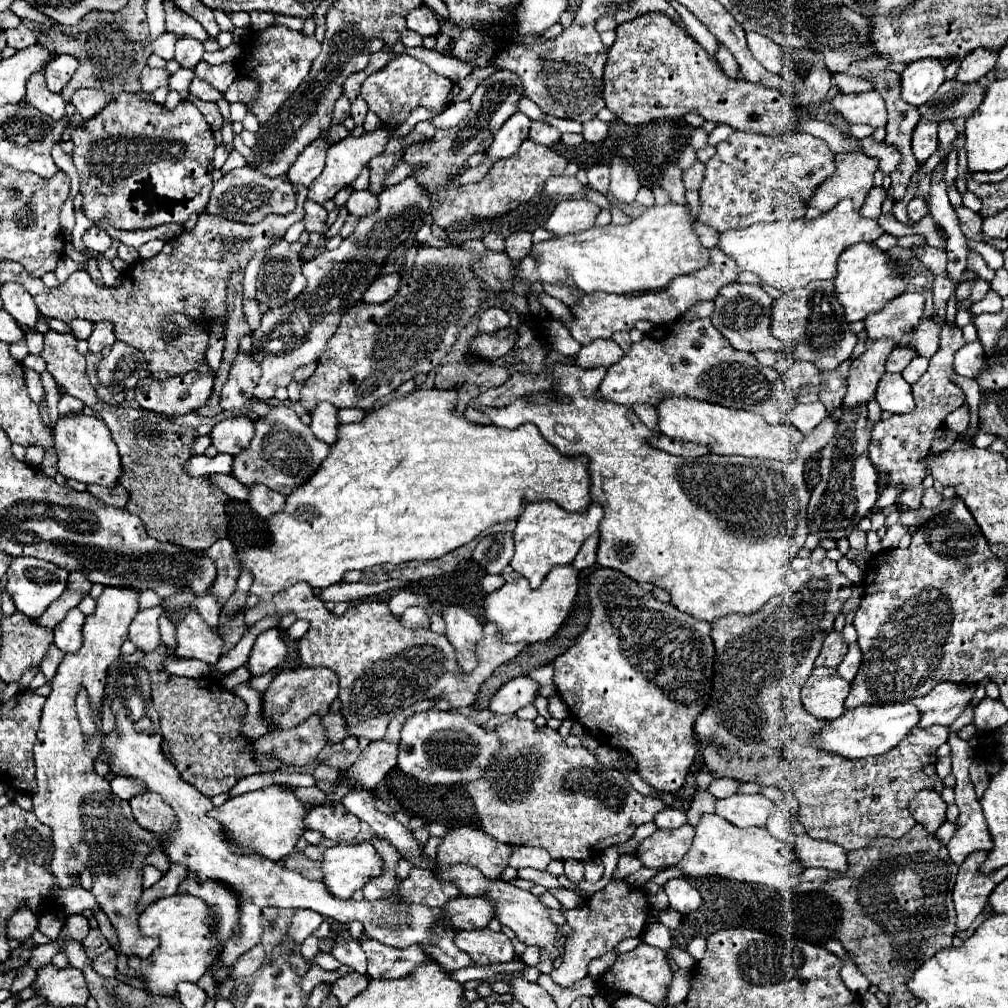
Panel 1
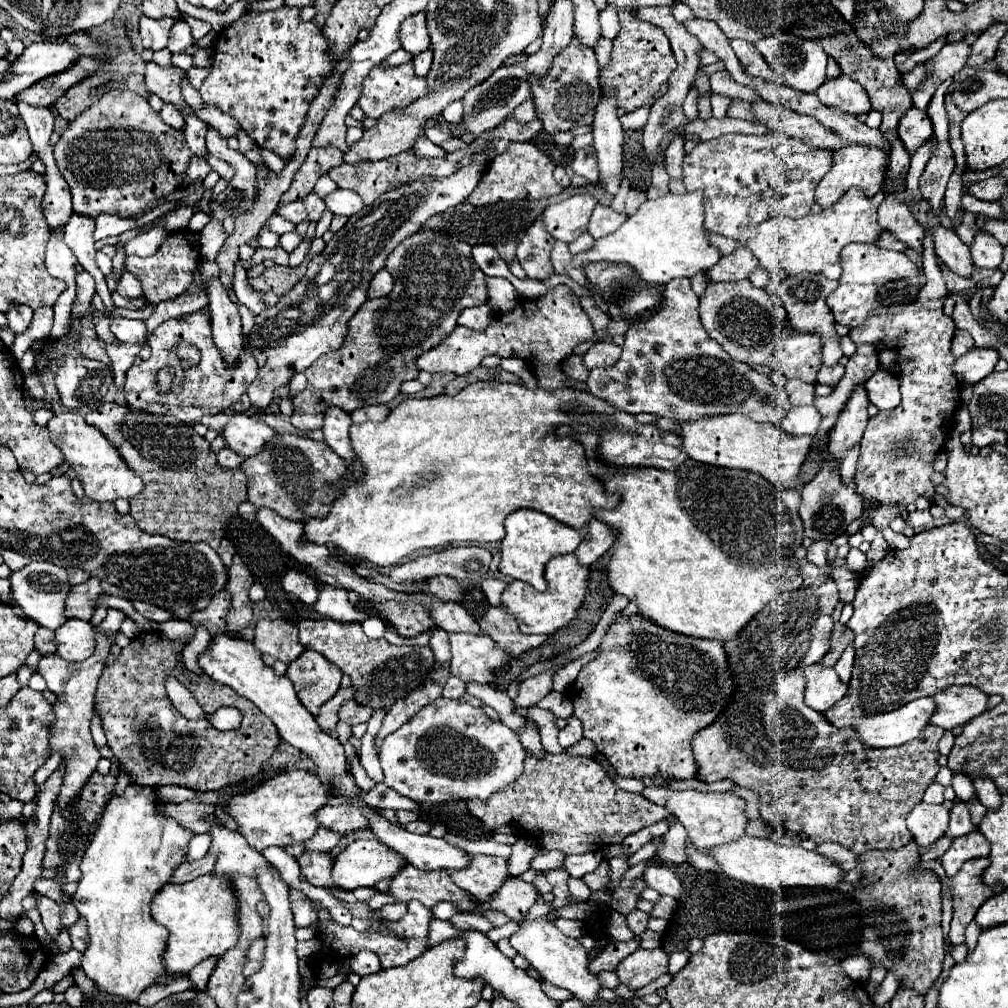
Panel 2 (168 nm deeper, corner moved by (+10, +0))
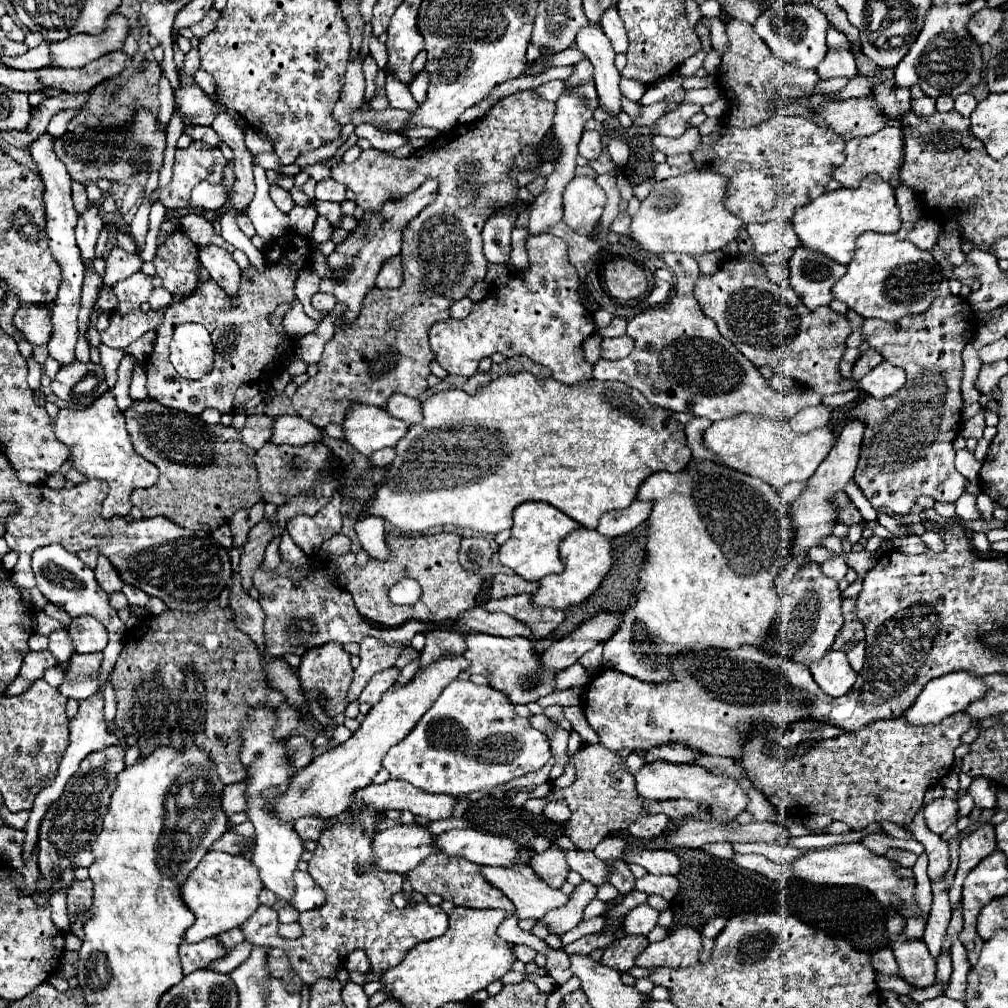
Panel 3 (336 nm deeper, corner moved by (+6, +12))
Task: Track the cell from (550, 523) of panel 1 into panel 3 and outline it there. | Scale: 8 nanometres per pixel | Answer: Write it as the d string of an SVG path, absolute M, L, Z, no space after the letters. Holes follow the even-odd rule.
M523 502L513 510L511 538L499 548L499 562L529 582L557 574L565 568L559 558L559 542L577 528L579 524L573 518L553 508L551 504Z

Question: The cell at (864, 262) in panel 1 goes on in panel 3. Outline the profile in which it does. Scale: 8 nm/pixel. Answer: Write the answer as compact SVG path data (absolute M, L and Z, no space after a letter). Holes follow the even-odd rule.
M865 232L857 240L855 256L847 266L847 274L833 286L833 298L843 300L863 318L899 322L909 314L925 312L933 298L937 298L943 280L943 268L935 262L931 252L921 250L907 240L897 240L895 234Z

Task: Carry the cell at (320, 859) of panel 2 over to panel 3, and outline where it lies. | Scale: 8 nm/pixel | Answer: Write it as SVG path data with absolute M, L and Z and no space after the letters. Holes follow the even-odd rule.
M361 806L361 810L349 808L349 812L353 822L337 822L335 818L323 820L325 828L321 830L317 850L309 862L309 874L315 884L323 888L325 904L299 916L297 922L301 924L303 934L297 940L283 938L283 942L279 942L279 948L289 954L291 966L307 986L321 978L335 978L339 966L353 950L363 950L371 962L371 970L381 972L397 966L417 944L433 940L447 930L447 914L439 906L429 906L427 902L403 910L393 906L392 897L401 892L403 876L385 874L385 870L369 870L369 866L373 866L371 842L381 812L369 810L369 806ZM361 866L365 866L365 870L357 872Z

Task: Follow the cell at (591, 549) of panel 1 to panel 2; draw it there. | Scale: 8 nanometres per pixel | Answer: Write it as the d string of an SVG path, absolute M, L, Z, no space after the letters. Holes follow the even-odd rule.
M593 518L589 522L589 532L585 534L585 540L575 550L577 560L583 566L591 566L601 554L605 554L609 550L611 544L613 544L613 530L607 524Z

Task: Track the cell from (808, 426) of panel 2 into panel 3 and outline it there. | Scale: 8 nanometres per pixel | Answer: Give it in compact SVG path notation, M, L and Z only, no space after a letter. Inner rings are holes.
M823 404L819 406L809 406L809 408L803 408L801 412L797 412L791 420L789 420L789 426L795 430L795 432L809 432L817 426L825 426L827 420L831 416L831 410Z

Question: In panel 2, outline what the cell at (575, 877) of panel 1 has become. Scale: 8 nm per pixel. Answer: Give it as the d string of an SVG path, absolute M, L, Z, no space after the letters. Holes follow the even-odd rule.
M569 876L569 892L575 898L575 902L589 900L589 896L591 896L591 890L587 888L587 884L581 878L573 878L573 876Z

